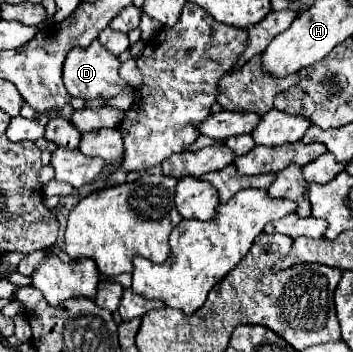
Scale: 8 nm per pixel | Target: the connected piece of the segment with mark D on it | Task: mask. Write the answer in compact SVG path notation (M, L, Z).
M92 41L92 45L88 49L72 49L66 55L64 75L62 75L64 85L70 93L70 97L80 97L84 101L98 99L98 97L112 99L126 87L126 81L118 75L120 65L122 63L118 61L118 57L114 53L108 53L108 49L104 49L104 45L100 45L100 41Z

